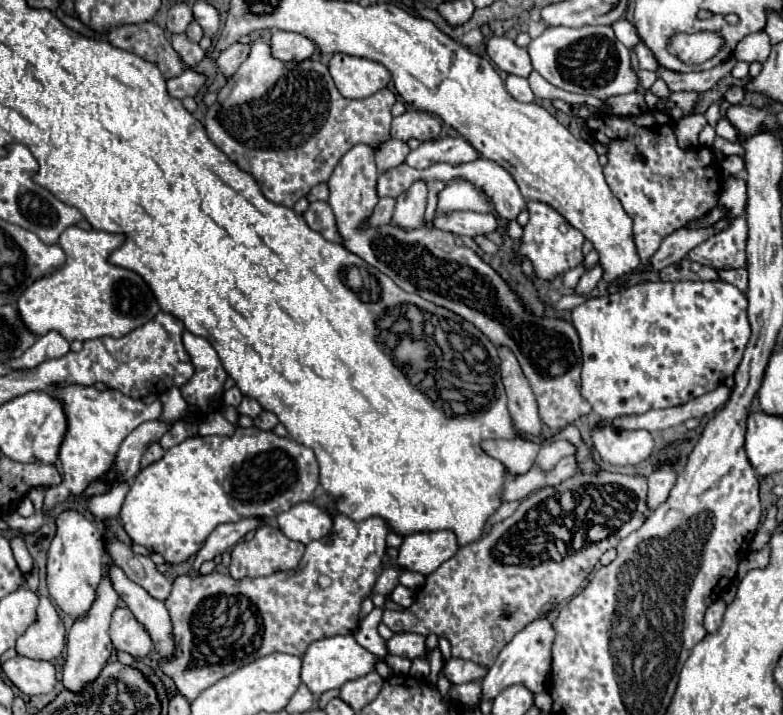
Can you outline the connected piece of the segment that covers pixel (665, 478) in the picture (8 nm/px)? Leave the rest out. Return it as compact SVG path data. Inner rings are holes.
M661 466L657 472L649 476L649 490L647 490L647 506L649 510L659 508L663 500L667 500L669 490L675 484L675 468L673 466Z

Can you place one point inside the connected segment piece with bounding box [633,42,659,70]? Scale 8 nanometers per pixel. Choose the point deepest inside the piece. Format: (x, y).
(647, 61)

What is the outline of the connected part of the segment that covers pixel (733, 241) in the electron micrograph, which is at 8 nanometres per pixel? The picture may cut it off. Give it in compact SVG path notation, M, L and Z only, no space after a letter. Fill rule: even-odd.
M737 218L729 228L717 232L701 246L689 252L689 258L713 266L713 268L739 268L745 266L745 240L747 240L747 222Z

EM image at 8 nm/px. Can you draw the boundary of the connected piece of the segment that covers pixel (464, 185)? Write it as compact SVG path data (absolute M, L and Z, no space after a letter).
M453 180L439 194L437 212L455 212L455 210L473 210L473 212L489 212L493 206L487 202L485 194L475 190L465 180Z

